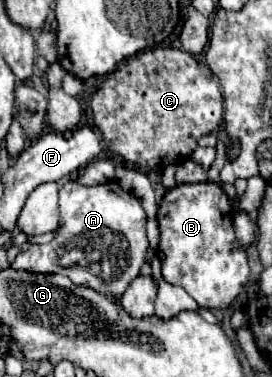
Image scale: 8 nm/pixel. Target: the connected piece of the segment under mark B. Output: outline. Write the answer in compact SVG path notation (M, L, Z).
M199 182L199 184L181 184L181 186L167 190L159 204L157 222L159 222L159 232L161 232L159 252L163 254L161 274L165 282L183 288L201 308L227 310L247 286L251 272L249 272L247 252L239 246L235 238L233 208L223 188L215 182Z

